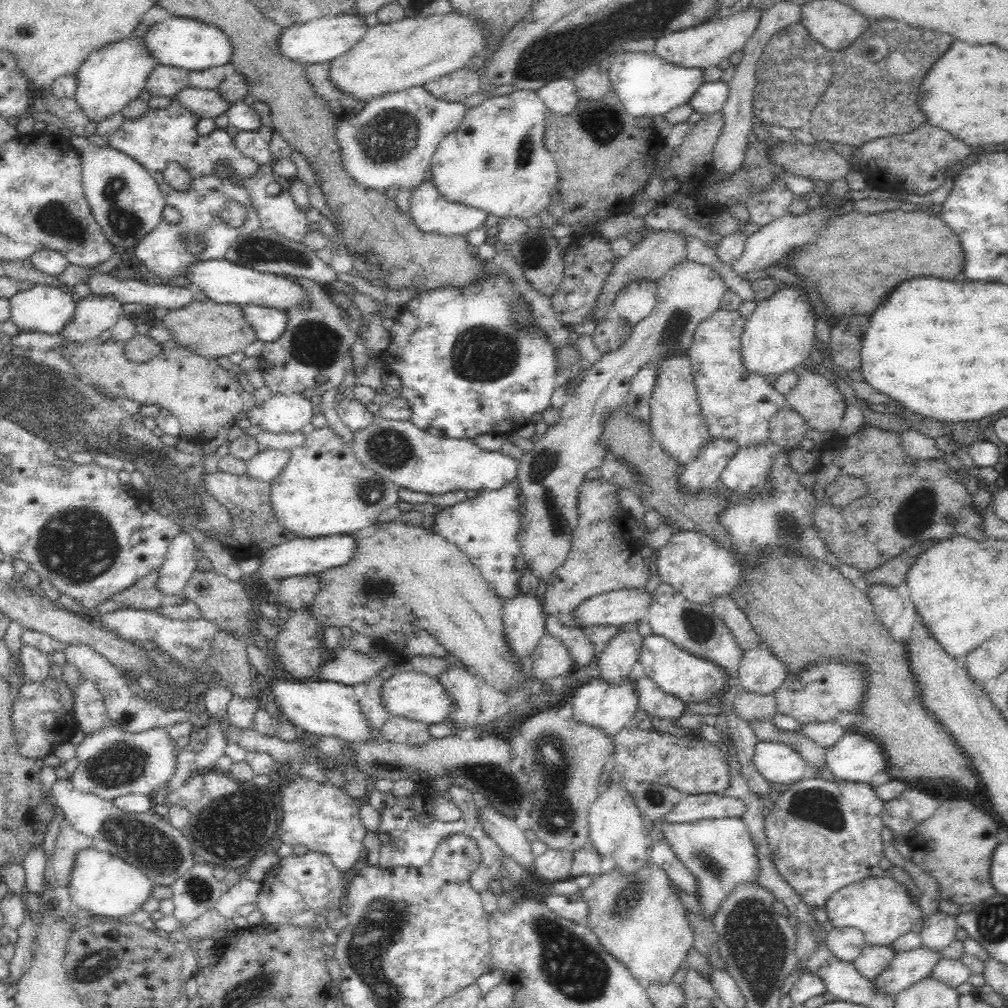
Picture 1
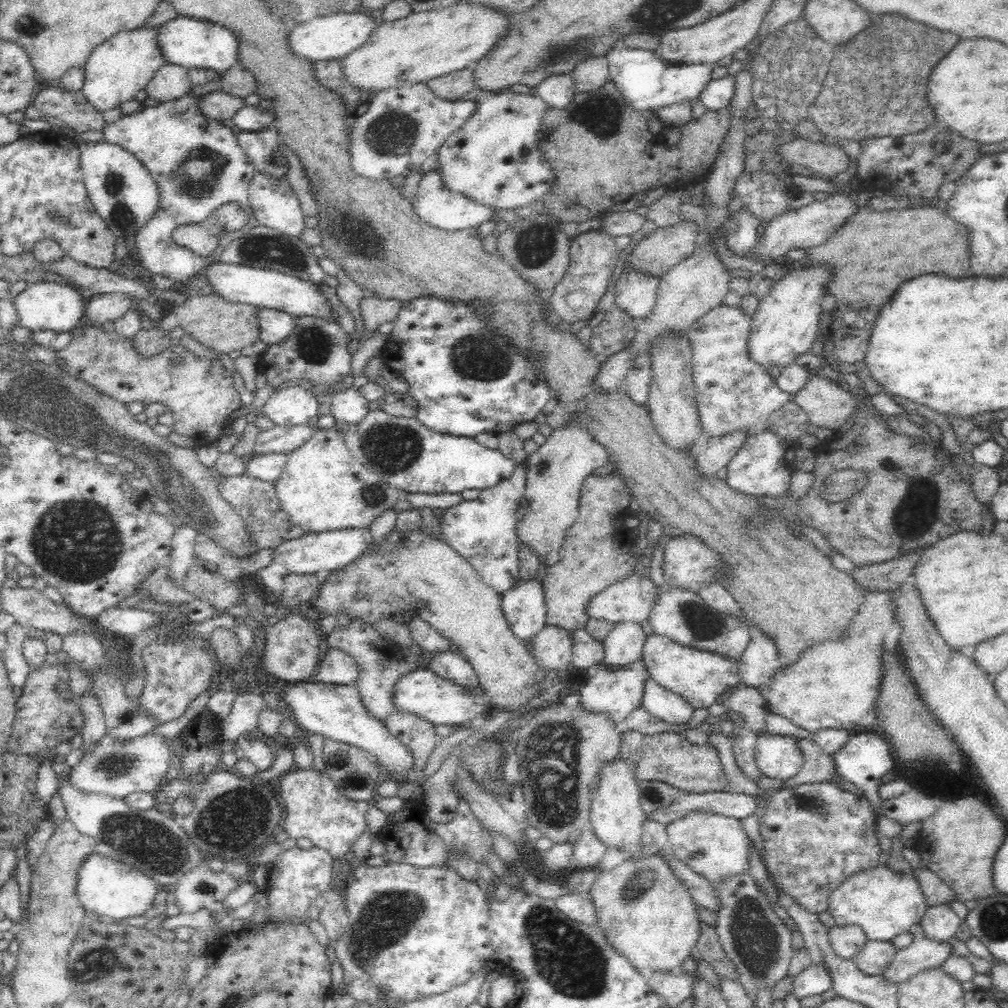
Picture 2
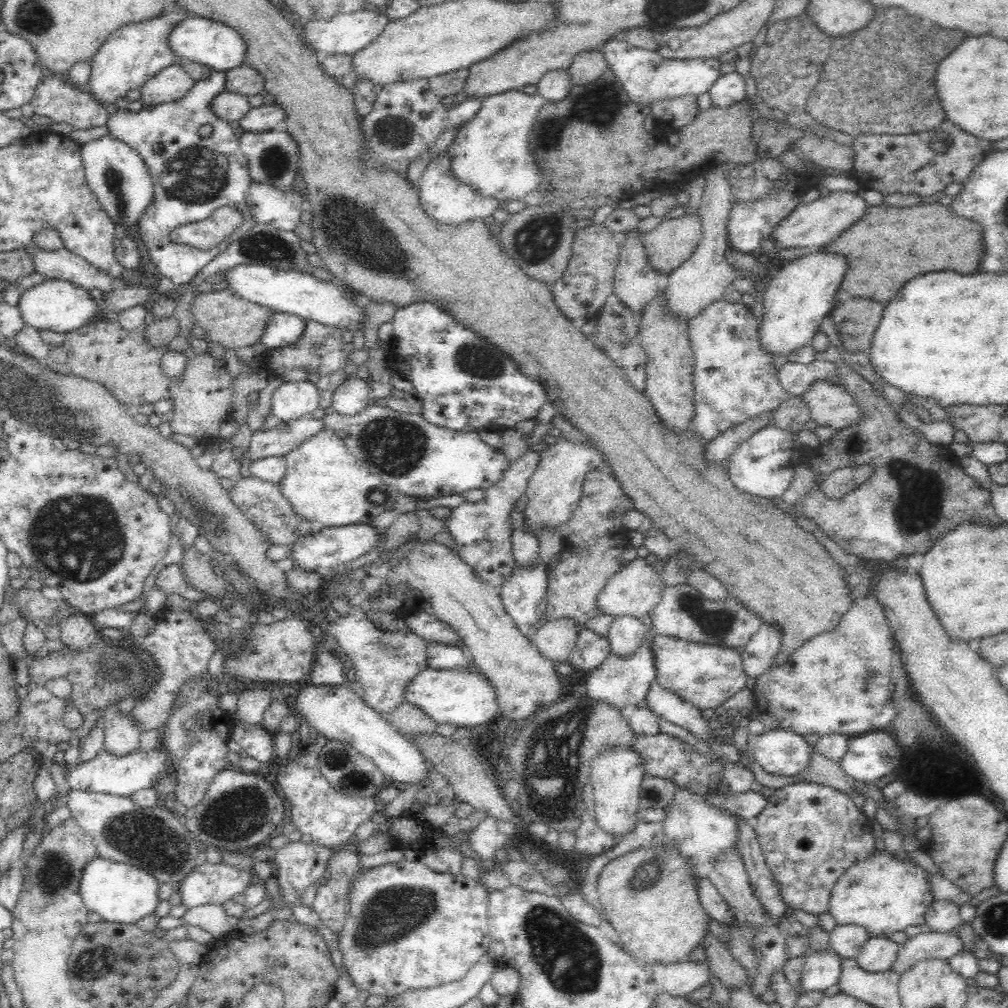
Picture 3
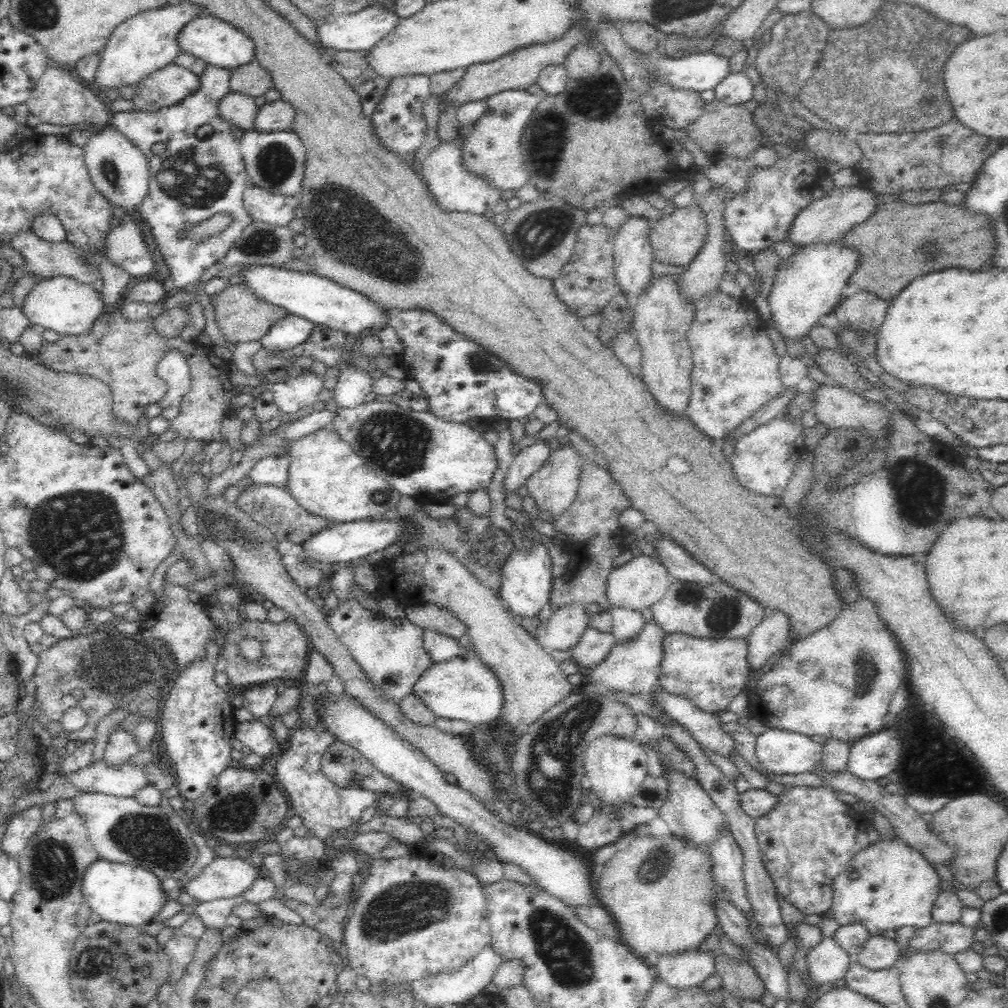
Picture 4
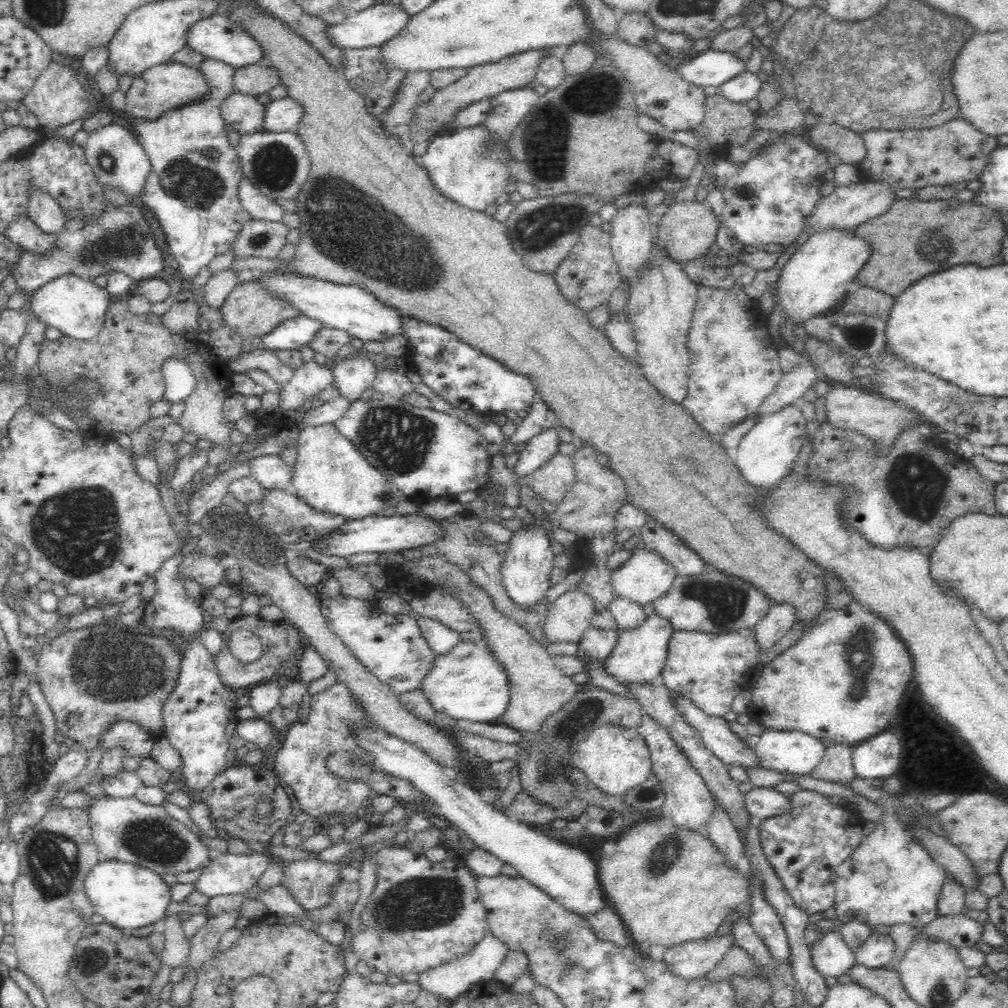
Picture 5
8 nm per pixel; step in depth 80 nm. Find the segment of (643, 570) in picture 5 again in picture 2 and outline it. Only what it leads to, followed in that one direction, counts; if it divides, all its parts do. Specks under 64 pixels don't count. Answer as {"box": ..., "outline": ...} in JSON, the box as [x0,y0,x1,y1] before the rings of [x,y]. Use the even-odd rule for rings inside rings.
{"box":[586,575,658,623],"outline":[[[630,575],[595,594],[586,604],[588,619],[639,623],[649,618],[658,592],[649,575]]]}

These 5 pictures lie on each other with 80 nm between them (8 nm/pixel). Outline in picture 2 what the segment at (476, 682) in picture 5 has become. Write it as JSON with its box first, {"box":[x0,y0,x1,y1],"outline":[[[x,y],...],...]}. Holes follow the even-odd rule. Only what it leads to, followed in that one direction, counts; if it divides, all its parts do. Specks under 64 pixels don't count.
{"box":[392,670,491,727],"outline":[[[416,670],[400,679],[392,688],[392,701],[398,711],[412,713],[433,725],[450,724],[453,727],[466,724],[474,720],[478,714],[491,714],[491,703],[485,702],[485,690],[478,687],[473,693],[466,693],[460,685],[454,685],[452,681],[437,676],[432,670]]]}

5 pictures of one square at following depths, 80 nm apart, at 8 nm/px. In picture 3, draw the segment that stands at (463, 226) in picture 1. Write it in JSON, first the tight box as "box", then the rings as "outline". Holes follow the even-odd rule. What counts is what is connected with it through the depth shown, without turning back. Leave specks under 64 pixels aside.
{"box":[417,153,500,226],"outline":[[[441,153],[428,163],[417,186],[420,209],[430,218],[444,225],[459,226],[459,224],[465,222],[470,223],[478,219],[484,220],[486,217],[489,218],[488,216],[491,218],[500,206],[498,200],[482,197],[468,184],[461,184],[452,177],[452,171],[450,170],[452,170],[452,163],[450,163],[450,157],[446,153]]]}

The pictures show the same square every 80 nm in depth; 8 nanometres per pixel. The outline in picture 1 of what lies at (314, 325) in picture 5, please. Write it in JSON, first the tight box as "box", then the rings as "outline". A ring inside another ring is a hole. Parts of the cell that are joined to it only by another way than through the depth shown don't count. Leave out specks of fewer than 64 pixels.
{"box":[240,304,286,342],"outline":[[[256,304],[240,305],[240,311],[248,325],[254,329],[256,340],[272,342],[282,336],[286,328],[286,313],[271,306],[258,306]]]}

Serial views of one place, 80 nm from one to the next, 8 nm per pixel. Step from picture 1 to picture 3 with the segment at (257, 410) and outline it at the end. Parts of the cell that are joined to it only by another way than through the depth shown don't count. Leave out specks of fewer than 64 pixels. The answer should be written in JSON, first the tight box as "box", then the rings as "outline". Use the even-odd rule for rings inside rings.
{"box":[270,380,320,423],"outline":[[[308,380],[286,381],[274,392],[270,411],[282,423],[320,414],[319,389]]]}

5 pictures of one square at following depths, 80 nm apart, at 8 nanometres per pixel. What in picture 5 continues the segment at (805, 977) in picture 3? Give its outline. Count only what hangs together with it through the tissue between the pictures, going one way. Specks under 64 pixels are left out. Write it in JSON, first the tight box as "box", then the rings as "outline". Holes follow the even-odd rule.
{"box":[810,931,857,978],"outline":[[[837,931],[822,934],[820,940],[810,948],[812,963],[824,978],[838,978],[849,973],[851,967],[857,963],[855,953]]]}

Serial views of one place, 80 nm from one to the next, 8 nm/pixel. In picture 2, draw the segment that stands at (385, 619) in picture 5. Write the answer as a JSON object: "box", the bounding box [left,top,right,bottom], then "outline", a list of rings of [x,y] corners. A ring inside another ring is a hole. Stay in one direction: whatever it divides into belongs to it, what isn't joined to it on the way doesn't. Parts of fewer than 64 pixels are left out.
{"box":[328,621,427,721],"outline":[[[351,621],[348,628],[336,627],[328,636],[328,644],[332,648],[343,650],[346,654],[354,657],[356,664],[362,669],[362,676],[358,678],[358,687],[362,705],[374,719],[382,721],[395,710],[394,701],[392,701],[392,688],[400,676],[405,676],[410,672],[419,670],[418,658],[427,655],[422,652],[420,647],[412,645],[410,652],[406,654],[397,644],[390,644],[388,639],[383,638],[374,627],[362,623],[362,621]],[[392,658],[394,660],[392,661]]]}

